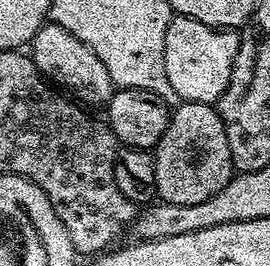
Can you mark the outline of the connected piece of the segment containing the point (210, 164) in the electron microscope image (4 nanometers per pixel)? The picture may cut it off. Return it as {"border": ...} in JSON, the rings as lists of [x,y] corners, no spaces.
{"border":[[[180,101],[171,110],[168,126],[162,139],[154,150],[156,158],[156,196],[166,203],[202,203],[210,195],[218,195],[226,183],[234,176],[230,143],[226,139],[224,120],[220,118],[220,109],[215,104]]]}

